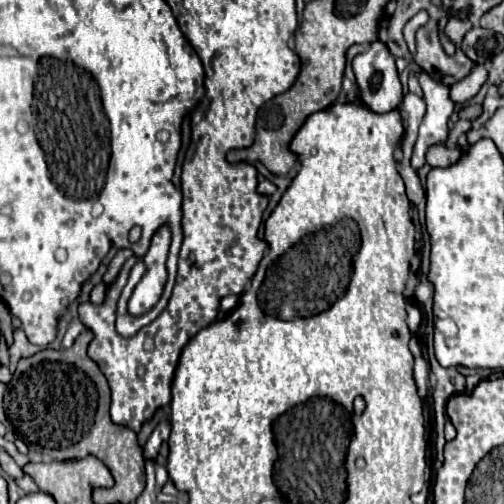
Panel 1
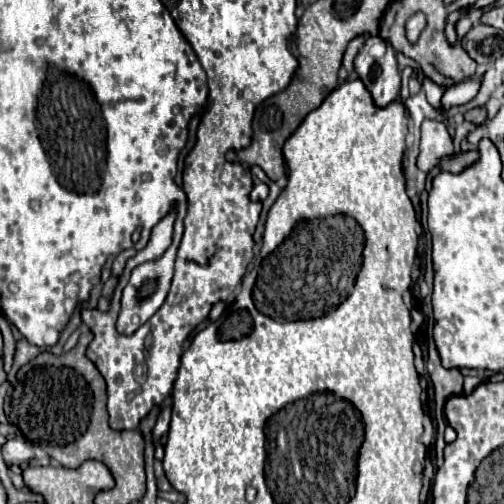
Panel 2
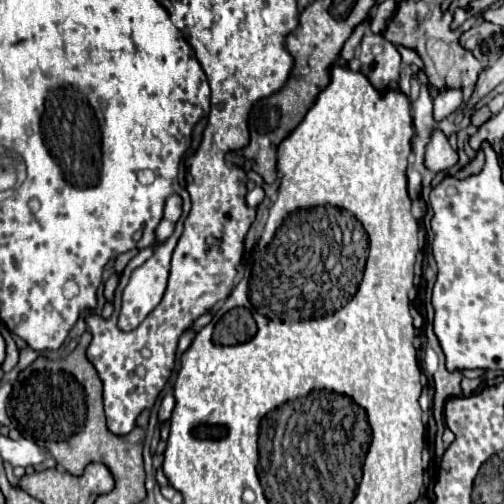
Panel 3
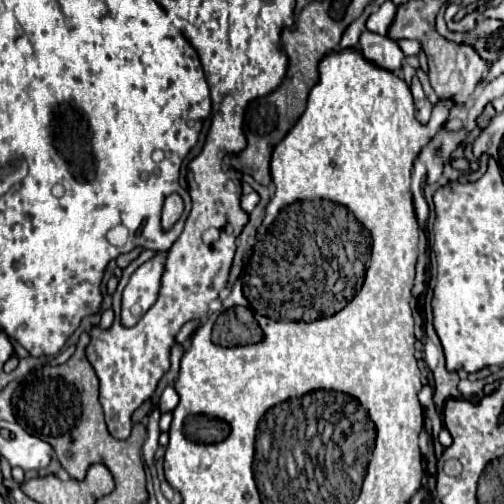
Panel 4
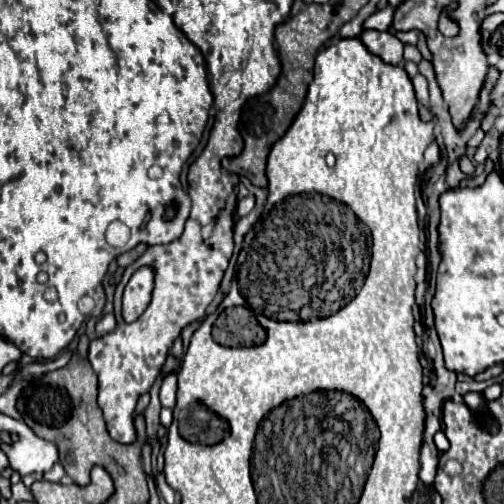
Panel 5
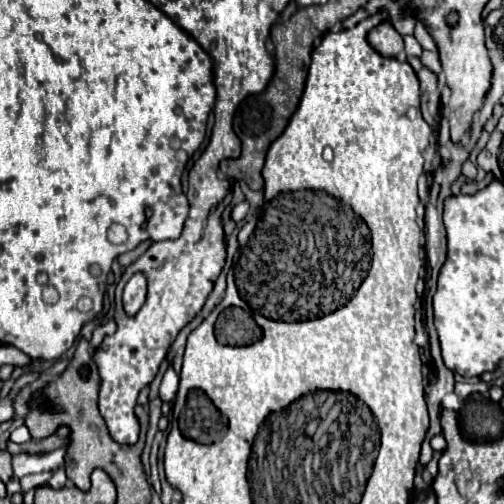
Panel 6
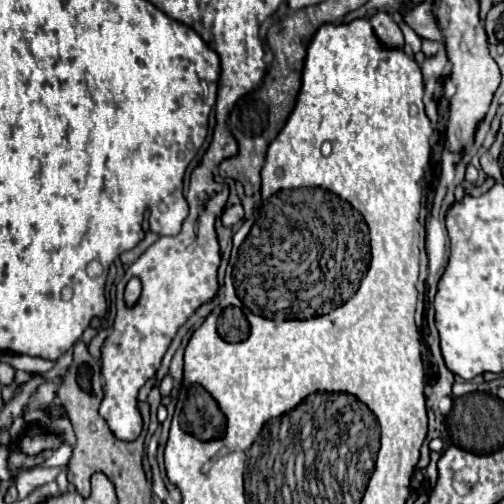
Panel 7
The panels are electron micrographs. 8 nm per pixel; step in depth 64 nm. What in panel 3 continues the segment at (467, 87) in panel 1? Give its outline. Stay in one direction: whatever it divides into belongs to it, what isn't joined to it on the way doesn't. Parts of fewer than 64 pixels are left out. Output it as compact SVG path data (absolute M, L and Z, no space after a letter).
M462 88L442 90L438 94L438 98L434 100L434 118L436 118L436 121L447 118L460 107L462 102L464 102L464 90Z

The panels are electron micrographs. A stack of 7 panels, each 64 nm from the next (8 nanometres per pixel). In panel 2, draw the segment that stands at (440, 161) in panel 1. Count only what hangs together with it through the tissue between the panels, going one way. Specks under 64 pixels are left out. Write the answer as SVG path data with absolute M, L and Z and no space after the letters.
M472 150L472 152L456 152L456 154L446 156L446 158L442 160L442 170L458 172L458 170L462 170L464 166L472 164L476 158L478 158L478 152L476 152L476 150Z

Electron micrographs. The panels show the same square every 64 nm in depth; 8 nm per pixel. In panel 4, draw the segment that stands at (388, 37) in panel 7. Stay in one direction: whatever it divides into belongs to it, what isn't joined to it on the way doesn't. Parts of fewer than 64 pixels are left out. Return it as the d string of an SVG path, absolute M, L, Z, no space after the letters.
M368 30L360 36L360 52L374 66L390 72L398 72L404 58L400 46L394 40L388 40L388 36L380 36Z

